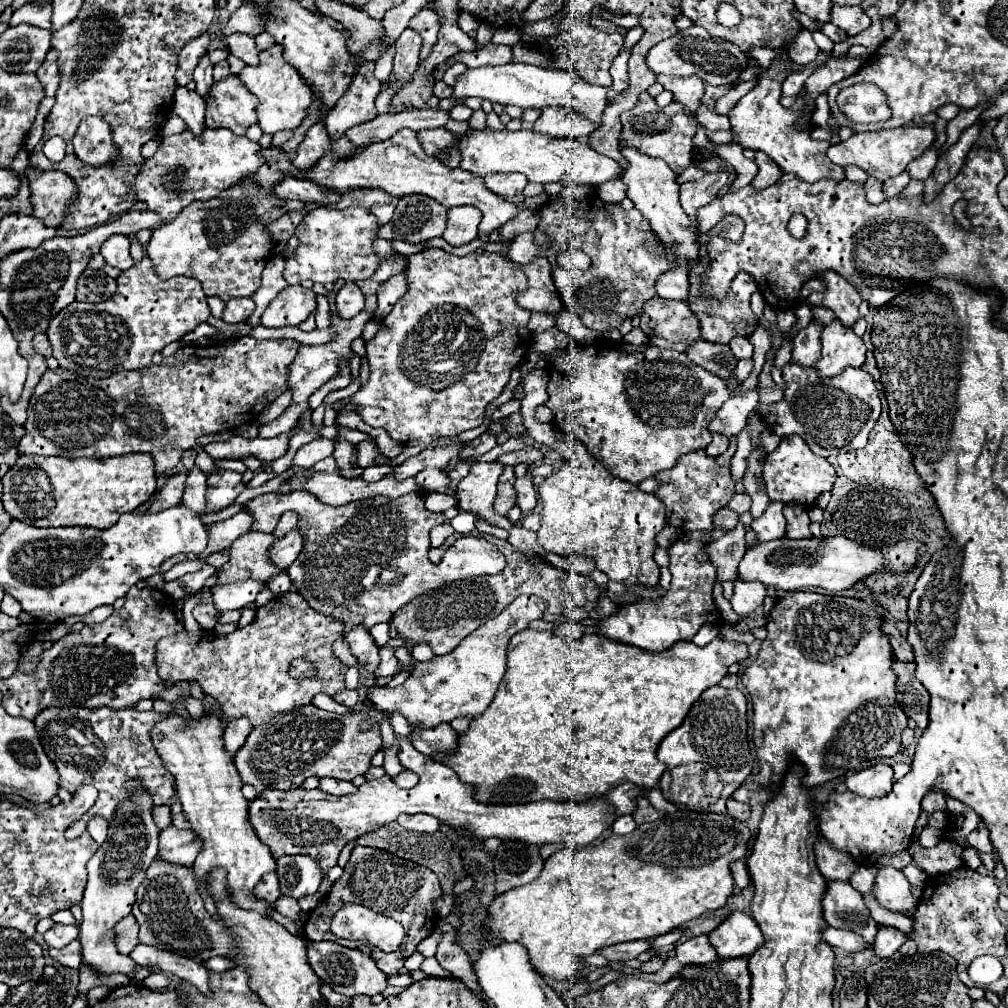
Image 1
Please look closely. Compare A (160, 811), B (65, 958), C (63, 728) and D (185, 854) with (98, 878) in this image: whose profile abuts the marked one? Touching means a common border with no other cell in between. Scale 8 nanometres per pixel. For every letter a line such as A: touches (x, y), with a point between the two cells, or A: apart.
A: touches (152, 816)
B: touches (81, 950)
C: touches (130, 793)
D: touches (158, 843)

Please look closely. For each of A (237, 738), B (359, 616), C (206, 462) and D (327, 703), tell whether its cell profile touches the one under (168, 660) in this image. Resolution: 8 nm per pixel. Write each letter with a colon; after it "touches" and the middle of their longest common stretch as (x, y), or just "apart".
A: touches (239, 717)
B: touches (319, 610)
C: apart
D: touches (319, 693)

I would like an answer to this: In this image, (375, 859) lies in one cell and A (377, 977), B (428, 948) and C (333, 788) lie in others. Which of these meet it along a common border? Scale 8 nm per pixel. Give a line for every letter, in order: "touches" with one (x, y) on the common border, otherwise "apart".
A: touches (334, 942)
B: touches (423, 938)
C: apart

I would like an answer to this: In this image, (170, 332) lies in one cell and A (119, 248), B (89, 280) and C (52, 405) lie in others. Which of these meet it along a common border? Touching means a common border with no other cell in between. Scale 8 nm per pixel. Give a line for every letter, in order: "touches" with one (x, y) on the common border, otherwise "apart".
A: touches (129, 267)
B: touches (93, 302)
C: touches (103, 377)

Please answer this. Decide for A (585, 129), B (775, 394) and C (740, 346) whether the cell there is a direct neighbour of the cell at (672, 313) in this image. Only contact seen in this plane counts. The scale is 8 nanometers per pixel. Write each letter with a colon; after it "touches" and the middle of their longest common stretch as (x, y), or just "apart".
A: apart
B: apart
C: apart

